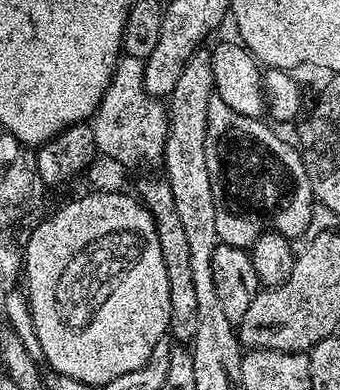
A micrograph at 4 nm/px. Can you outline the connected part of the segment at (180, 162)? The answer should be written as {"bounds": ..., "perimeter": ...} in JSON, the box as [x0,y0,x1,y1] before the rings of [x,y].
{"bounds":[161,51,218,275],"perimeter":[[[199,51],[186,63],[167,99],[168,127],[161,161],[165,165],[164,174],[176,202],[177,215],[184,226],[185,237],[188,238],[193,275],[195,271],[203,271],[203,267],[212,265],[213,249],[218,243],[216,209],[213,206],[212,185],[209,184],[204,149],[208,103],[213,98],[213,86],[210,54]]]}

